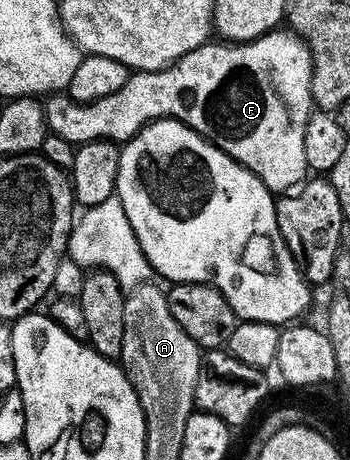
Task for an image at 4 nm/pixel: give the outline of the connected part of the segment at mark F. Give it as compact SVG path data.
M278 29L246 43L210 41L158 71L133 71L120 89L108 97L99 97L99 101L76 103L68 93L53 93L44 100L43 106L50 132L74 145L96 139L110 139L112 143L124 145L156 119L178 119L255 173L268 191L289 193L305 182L309 171L307 156L303 153L303 133L315 110L312 76L309 46L292 30Z

